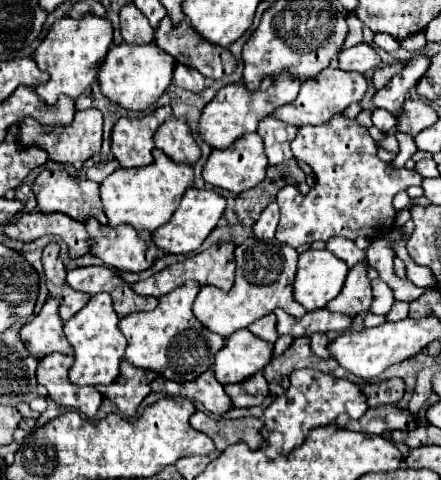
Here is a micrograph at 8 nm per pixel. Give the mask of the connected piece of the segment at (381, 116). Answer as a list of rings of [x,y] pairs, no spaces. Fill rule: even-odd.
[[[379,108],[379,110],[373,112],[373,124],[375,124],[379,130],[387,132],[387,130],[391,130],[391,128],[397,126],[397,118],[395,118],[391,112]]]

